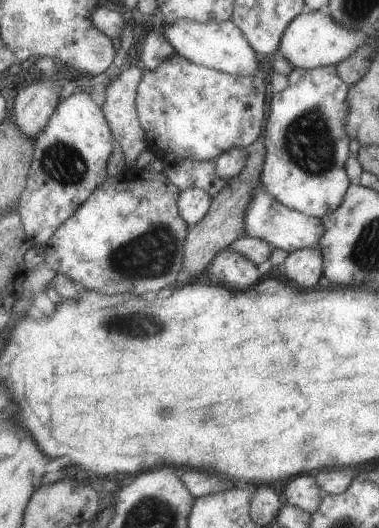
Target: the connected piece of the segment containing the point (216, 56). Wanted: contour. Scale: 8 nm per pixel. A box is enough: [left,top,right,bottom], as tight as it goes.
[165,19,262,75]

